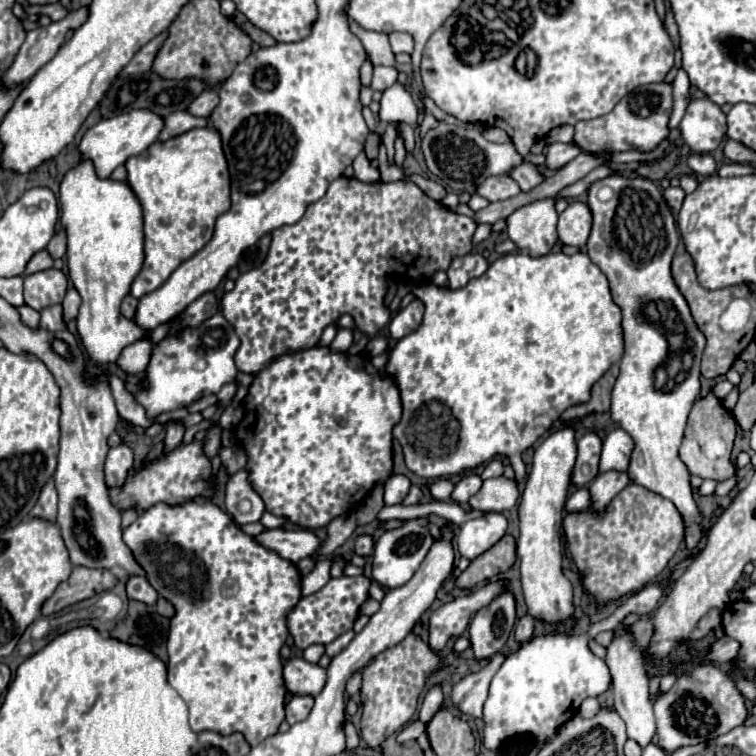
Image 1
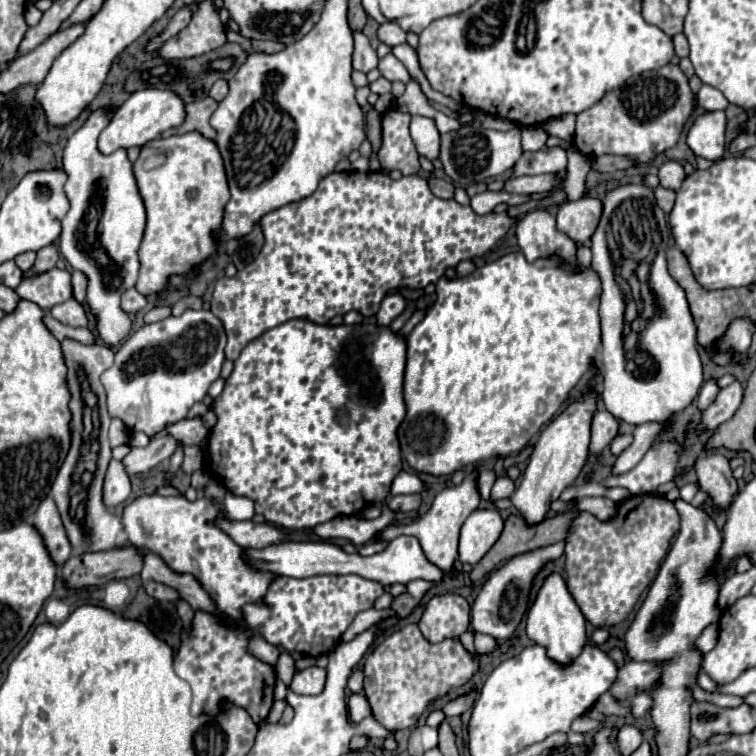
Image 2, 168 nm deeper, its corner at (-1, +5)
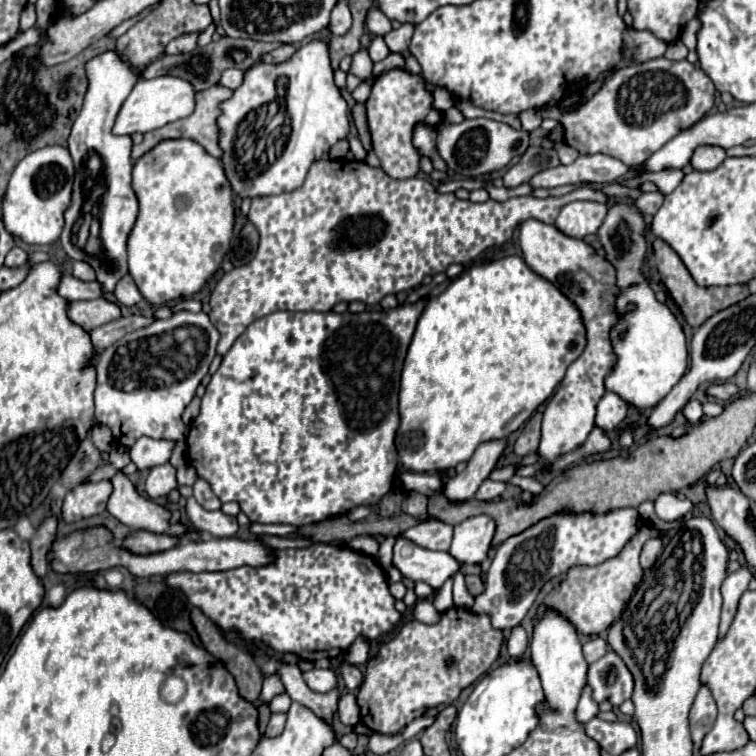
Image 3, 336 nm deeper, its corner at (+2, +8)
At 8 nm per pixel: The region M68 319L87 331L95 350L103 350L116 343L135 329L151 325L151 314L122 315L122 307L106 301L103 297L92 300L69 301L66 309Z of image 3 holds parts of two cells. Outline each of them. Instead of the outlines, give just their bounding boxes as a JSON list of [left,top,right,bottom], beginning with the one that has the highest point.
[[66,297,122,332],[88,314,154,350]]

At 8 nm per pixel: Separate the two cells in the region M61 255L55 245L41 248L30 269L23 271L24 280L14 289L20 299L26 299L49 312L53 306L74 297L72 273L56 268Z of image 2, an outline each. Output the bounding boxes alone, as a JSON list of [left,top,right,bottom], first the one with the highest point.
[[23,245,61,279],[14,268,74,312]]

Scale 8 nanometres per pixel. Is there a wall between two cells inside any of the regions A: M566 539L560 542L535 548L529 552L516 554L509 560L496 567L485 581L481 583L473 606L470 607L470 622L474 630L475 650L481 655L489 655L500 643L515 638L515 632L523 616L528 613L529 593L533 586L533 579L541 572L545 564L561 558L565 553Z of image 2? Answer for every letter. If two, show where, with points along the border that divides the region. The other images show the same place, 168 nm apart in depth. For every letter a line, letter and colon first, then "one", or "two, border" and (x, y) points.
A: two, border (475, 633), (492, 635), (499, 643)

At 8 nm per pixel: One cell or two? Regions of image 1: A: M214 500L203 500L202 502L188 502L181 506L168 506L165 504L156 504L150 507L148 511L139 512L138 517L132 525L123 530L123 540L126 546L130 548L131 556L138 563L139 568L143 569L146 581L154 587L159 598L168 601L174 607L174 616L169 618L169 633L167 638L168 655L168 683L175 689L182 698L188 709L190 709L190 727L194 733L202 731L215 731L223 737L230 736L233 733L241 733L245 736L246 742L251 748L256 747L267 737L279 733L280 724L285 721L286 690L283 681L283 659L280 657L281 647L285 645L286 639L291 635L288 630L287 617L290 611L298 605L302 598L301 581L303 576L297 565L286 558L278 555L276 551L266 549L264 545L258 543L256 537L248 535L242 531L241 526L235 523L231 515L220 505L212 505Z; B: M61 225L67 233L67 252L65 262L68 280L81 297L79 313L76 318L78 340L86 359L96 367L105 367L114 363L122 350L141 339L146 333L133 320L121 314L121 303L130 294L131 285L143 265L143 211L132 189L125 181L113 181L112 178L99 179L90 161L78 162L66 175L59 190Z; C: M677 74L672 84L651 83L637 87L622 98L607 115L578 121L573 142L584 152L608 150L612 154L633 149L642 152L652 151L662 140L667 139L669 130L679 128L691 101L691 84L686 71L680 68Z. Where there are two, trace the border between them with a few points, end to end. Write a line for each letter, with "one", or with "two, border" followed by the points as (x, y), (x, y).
A: one
B: one
C: two, border (672, 84), (672, 105), (667, 122), (669, 129)

